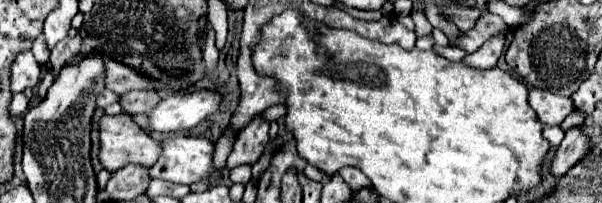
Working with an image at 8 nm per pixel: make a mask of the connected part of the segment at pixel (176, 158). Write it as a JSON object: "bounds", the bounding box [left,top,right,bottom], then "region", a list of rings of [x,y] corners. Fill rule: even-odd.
{"bounds":[148,135,220,185],"region":[[[172,135],[160,141],[162,153],[158,161],[148,169],[152,179],[164,179],[170,183],[192,185],[210,173],[210,183],[220,177],[212,171],[212,151],[214,143],[206,137],[196,135]]]}

